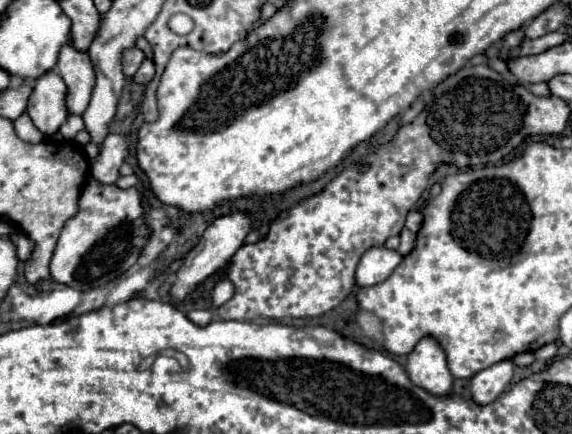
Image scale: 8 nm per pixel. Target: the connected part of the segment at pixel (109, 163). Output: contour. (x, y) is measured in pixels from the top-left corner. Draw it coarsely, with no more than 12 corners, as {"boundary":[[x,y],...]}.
{"boundary":[[111,133],[91,167],[103,185],[119,179],[129,135]]}

